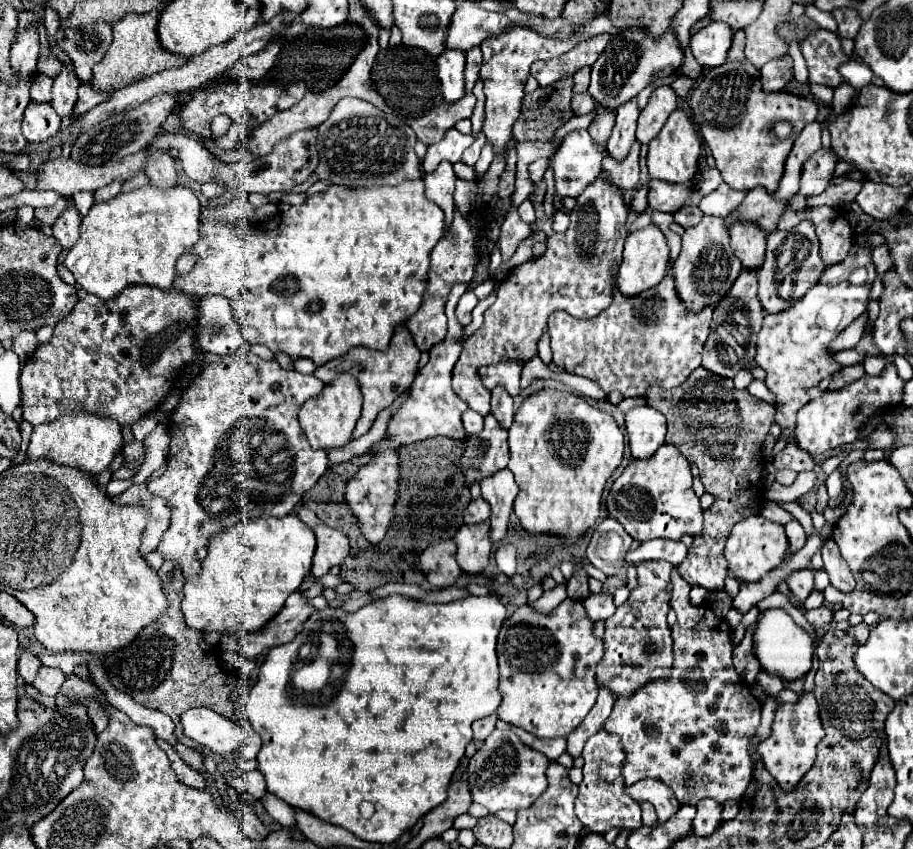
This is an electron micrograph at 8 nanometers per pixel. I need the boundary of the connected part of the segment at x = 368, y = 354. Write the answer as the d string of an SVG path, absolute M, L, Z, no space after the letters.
M397 325L395 327L391 343L389 343L389 347L385 351L375 351L375 349L359 347L357 357L351 359L353 363L347 367L347 371L359 379L361 393L363 393L363 413L361 413L359 425L355 427L355 433L353 433L351 441L355 441L361 435L365 435L371 429L377 413L387 409L411 385L411 381L417 377L419 357L421 357L421 351L415 345L413 335L409 333L409 329L405 325Z

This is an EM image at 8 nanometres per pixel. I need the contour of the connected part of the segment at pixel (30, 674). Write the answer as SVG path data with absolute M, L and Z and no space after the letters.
M23 649L21 655L19 655L17 671L19 671L19 675L23 677L25 683L31 683L31 681L33 681L33 677L37 675L37 669L39 669L39 667L41 667L41 663L39 663L37 655L31 653L29 649Z

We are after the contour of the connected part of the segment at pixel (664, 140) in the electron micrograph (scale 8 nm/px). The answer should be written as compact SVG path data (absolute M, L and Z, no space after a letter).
M675 109L659 135L649 143L649 155L647 155L647 169L651 179L661 179L669 183L689 183L693 175L697 173L697 161L701 155L701 139L685 115L685 111Z

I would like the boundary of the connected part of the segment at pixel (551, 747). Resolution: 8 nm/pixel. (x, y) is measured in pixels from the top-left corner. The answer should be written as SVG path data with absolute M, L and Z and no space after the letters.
M513 727L513 731L521 737L521 741L523 741L525 745L529 745L529 747L531 747L531 749L535 749L535 751L545 753L551 761L555 761L555 759L565 751L565 747L567 747L565 737L541 739L541 737L533 737L531 733L527 733L527 731L523 731L523 729L517 729L517 727Z

